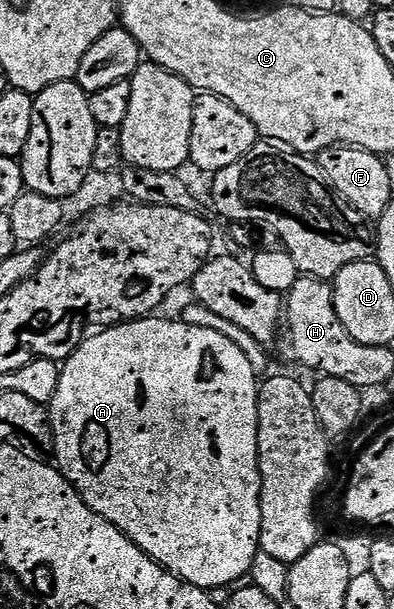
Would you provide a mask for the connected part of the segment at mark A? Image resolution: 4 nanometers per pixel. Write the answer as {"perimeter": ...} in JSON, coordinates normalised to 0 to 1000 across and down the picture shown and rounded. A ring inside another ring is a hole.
{"perimeter":[[[383,517],[338,527],[312,527],[307,534],[282,534],[261,539],[256,544],[231,545],[226,552],[198,565],[198,575],[168,588],[165,593],[155,594],[152,604],[157,614],[152,616],[152,635],[142,635],[142,649],[127,657],[122,667],[132,708],[137,709],[135,755],[142,759],[145,768],[155,770],[170,787],[188,795],[188,805],[206,813],[213,826],[223,826],[223,833],[234,833],[234,839],[244,839],[244,846],[274,852],[274,859],[284,859],[325,885],[335,885],[345,892],[345,898],[355,898],[371,906],[396,926],[416,929],[429,941],[447,943],[462,954],[475,954],[525,970],[546,970],[543,967],[563,967],[571,961],[586,959],[584,962],[591,962],[596,957],[612,956],[632,943],[642,918],[647,918],[660,903],[655,892],[660,885],[660,806],[665,805],[660,767],[655,765],[655,634],[660,622],[642,612],[640,601],[627,585],[619,583],[619,576],[599,563],[586,560],[586,557],[536,540],[487,537],[477,530],[459,527],[459,524],[419,527],[416,522],[401,519],[411,517]]]}

